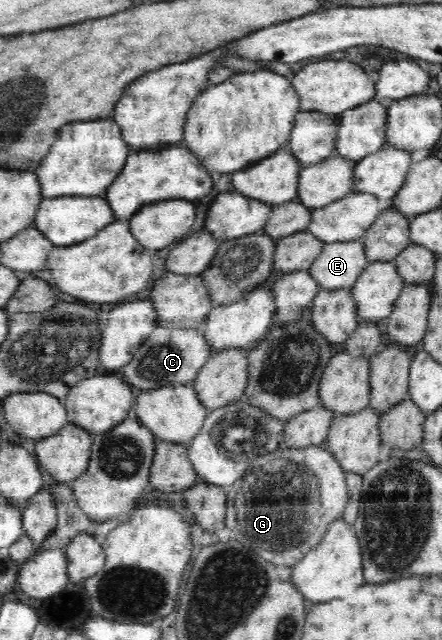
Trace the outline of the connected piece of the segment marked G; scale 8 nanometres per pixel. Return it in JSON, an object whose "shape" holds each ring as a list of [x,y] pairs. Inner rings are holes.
{"shape":[[[325,445],[276,449],[256,460],[235,485],[239,487],[223,487],[227,491],[225,529],[221,528],[215,533],[209,533],[197,523],[193,526],[189,525],[191,543],[195,545],[193,557],[201,547],[207,547],[209,543],[237,539],[239,543],[243,543],[245,547],[249,547],[251,551],[263,557],[263,560],[275,563],[277,566],[291,568],[323,539],[332,521],[342,518],[348,503],[346,472]]]}

